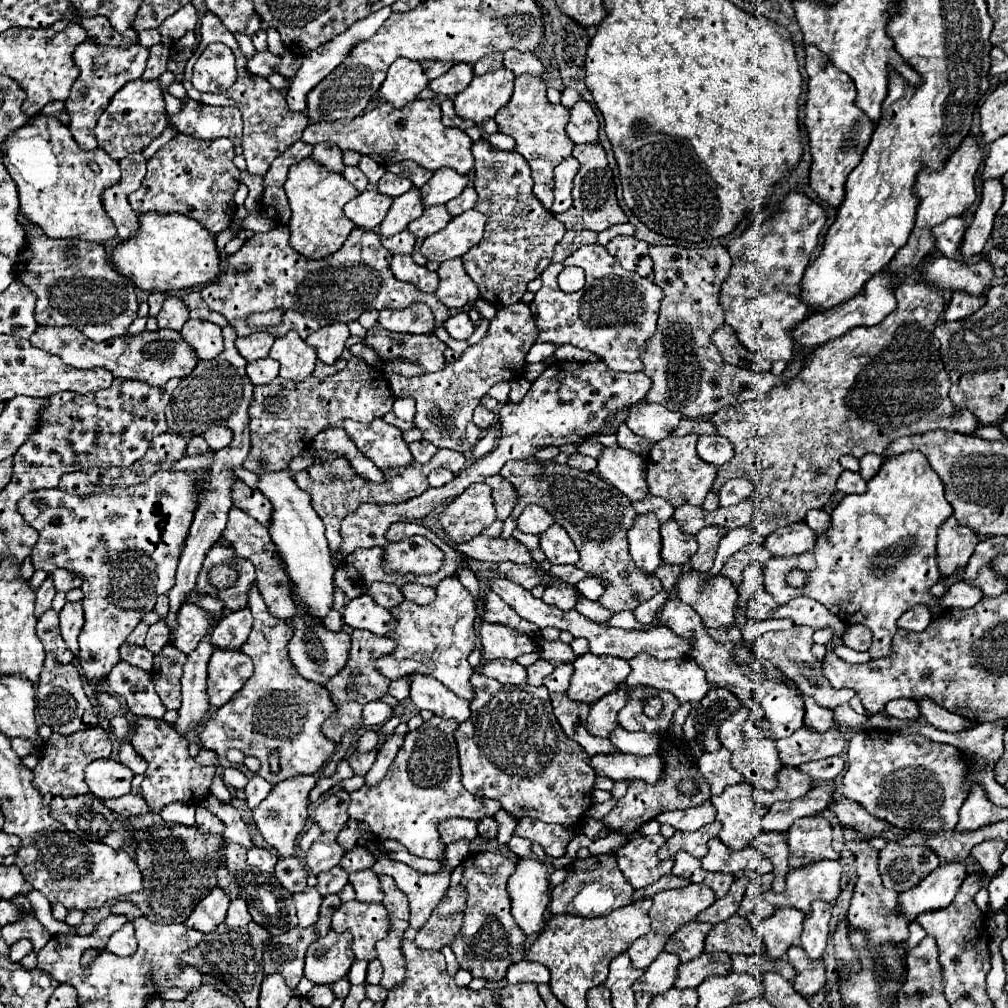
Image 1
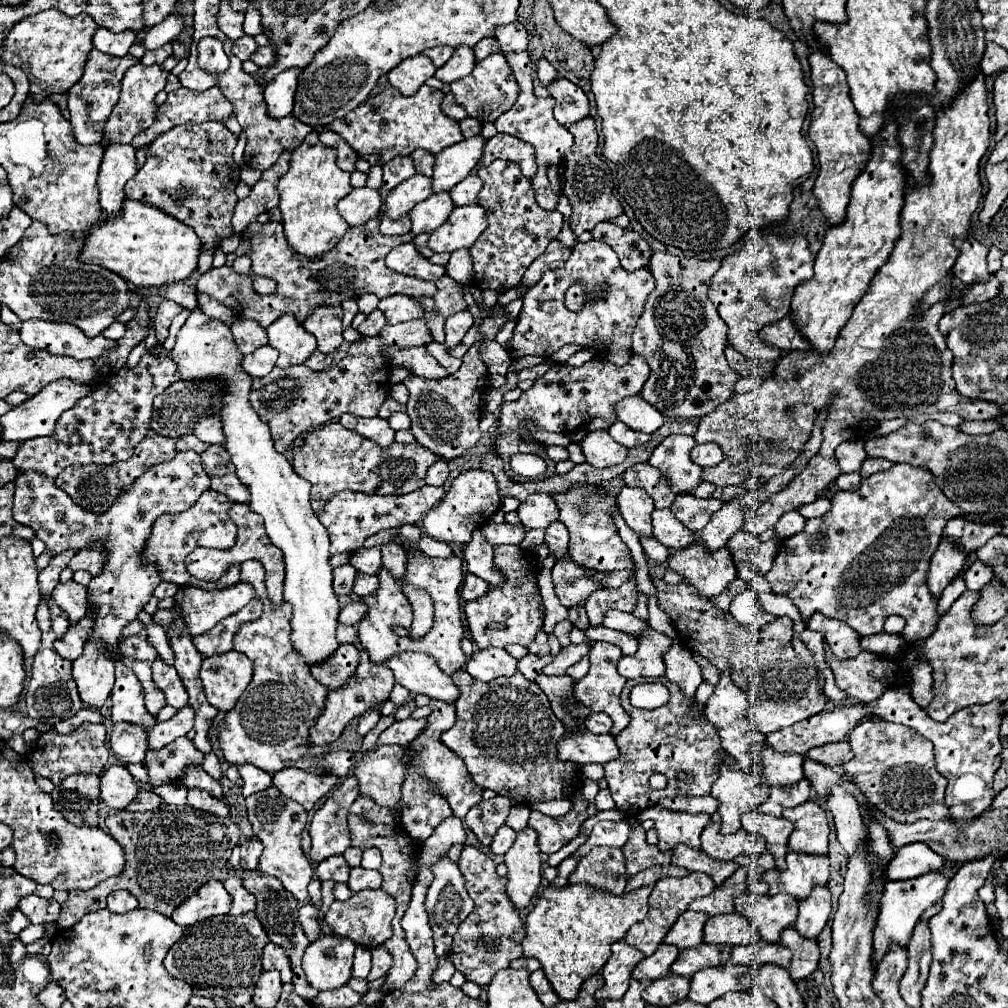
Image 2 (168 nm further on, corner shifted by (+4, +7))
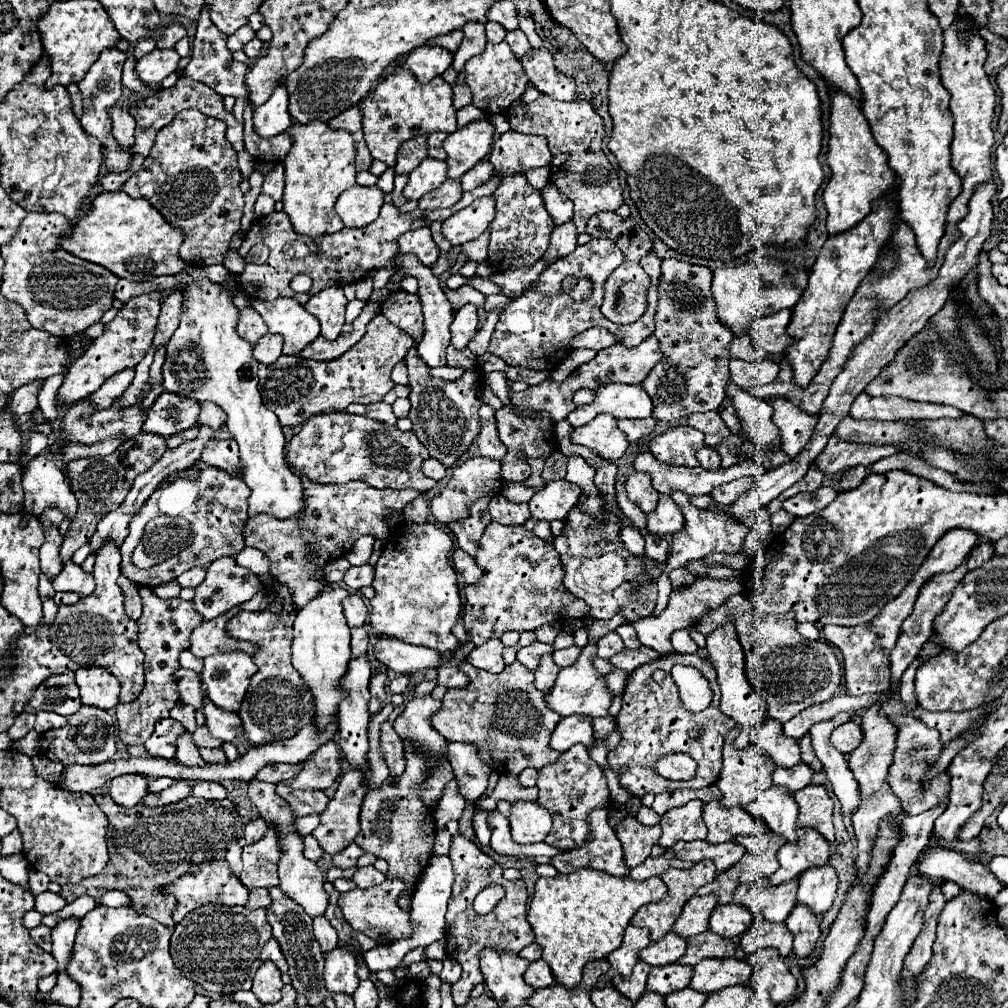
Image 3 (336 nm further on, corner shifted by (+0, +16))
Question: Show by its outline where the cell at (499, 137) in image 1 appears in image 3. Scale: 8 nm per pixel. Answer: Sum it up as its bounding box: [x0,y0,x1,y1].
[489,130,551,176]

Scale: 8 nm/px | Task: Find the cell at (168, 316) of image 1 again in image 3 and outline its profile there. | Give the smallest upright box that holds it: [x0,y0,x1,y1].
[153,290,181,346]

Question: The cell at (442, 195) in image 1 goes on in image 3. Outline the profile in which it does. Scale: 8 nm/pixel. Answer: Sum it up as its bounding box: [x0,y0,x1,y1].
[443,118,495,178]

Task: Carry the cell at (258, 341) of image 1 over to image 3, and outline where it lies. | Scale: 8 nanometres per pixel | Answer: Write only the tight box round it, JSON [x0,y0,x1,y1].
[237,306,267,344]

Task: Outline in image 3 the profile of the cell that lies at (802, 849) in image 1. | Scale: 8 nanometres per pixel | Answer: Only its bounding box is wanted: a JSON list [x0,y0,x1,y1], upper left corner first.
[793,784,835,840]

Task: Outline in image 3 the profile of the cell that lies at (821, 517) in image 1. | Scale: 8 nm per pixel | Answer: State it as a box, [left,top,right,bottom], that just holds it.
[783,486,837,516]

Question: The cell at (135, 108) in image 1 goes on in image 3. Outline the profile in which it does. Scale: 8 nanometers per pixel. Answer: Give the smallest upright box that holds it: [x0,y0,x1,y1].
[135,48,181,82]

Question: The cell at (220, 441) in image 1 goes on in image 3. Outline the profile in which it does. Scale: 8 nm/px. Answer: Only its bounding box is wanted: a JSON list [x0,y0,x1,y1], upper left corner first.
[197,402,227,430]

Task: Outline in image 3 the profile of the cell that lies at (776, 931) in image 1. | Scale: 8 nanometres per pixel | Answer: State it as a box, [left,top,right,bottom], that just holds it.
[733,878,797,922]

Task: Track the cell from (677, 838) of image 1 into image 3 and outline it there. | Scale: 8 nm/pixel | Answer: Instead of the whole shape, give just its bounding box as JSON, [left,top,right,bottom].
[659,800,707,848]

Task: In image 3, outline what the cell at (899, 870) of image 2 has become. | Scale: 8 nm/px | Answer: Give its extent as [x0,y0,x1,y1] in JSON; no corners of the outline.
[915,846,1007,900]

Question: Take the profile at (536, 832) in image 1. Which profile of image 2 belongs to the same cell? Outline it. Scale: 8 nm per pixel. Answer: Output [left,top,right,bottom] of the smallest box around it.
[529,789,587,855]

